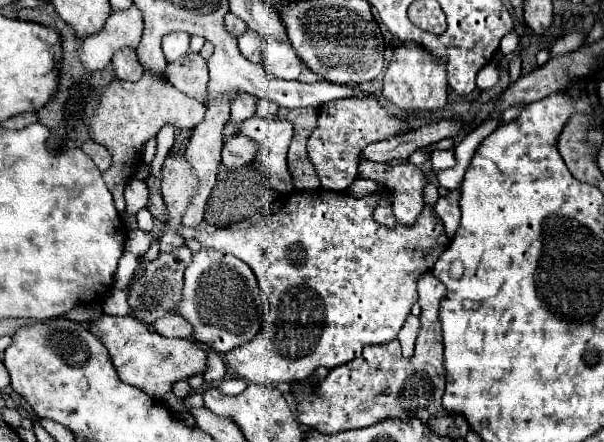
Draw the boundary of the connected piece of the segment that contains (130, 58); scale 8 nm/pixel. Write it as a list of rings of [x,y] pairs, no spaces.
[[[121,49],[113,55],[115,75],[123,81],[139,81],[143,75],[143,67],[135,55],[135,49]]]

